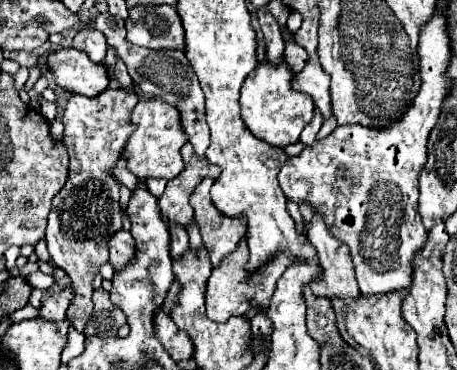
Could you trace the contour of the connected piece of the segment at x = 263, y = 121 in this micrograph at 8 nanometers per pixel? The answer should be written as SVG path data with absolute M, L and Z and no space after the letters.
M282 61L280 65L260 65L258 71L252 71L246 79L246 83L242 85L242 93L240 93L240 105L242 105L242 119L246 123L246 127L252 131L254 137L274 145L274 147L288 147L292 143L300 141L300 133L302 129L312 121L314 117L314 103L310 99L310 95L304 93L296 93L290 87L290 79L292 79L292 71L290 67Z

